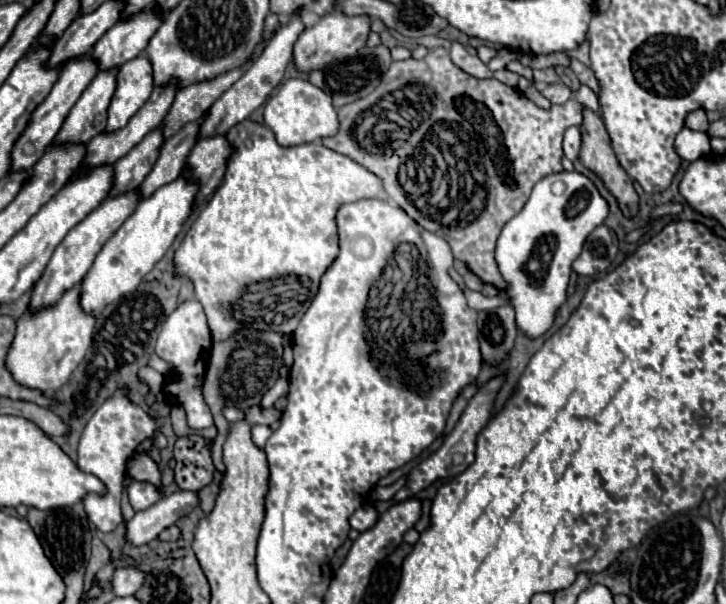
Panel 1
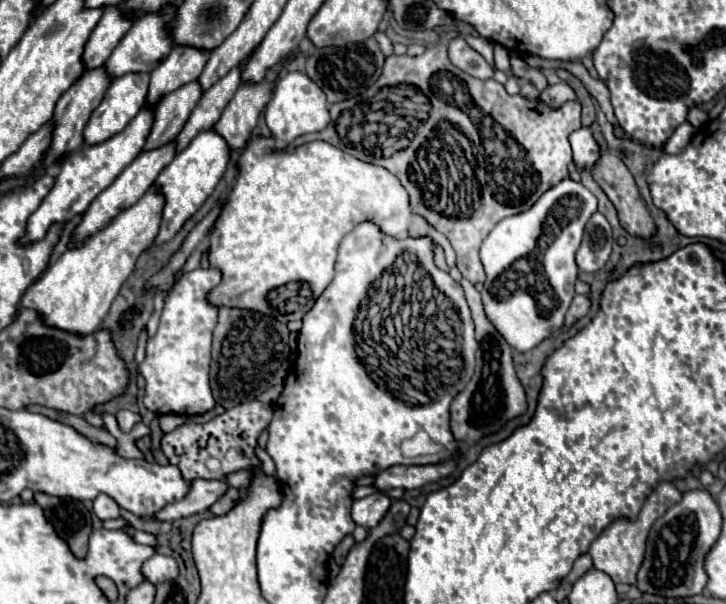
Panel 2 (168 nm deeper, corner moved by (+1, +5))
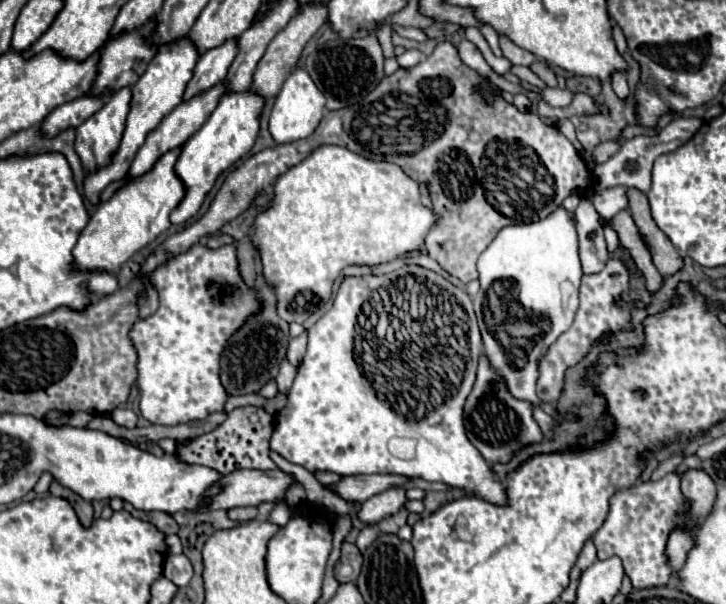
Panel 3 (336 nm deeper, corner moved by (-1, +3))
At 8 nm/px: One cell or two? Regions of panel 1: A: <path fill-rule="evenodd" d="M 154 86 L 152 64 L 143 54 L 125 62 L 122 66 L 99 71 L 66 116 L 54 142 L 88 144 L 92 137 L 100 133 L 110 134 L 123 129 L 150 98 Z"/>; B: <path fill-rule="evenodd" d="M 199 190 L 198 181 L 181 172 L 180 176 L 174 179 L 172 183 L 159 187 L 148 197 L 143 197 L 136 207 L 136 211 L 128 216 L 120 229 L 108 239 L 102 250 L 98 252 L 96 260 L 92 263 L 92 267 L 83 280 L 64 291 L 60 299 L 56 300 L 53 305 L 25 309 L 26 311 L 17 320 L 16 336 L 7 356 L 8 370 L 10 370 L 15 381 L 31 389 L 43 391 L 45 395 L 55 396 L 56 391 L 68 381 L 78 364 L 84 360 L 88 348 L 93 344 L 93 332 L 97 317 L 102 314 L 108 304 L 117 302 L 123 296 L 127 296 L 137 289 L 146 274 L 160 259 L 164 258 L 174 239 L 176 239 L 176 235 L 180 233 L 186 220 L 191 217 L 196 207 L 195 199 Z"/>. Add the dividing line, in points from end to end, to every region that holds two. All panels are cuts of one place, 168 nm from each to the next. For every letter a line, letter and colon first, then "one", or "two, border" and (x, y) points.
A: two, border (119, 66), (116, 72), (115, 90), (106, 111), (105, 131)
B: two, border (83, 280), (79, 304), (96, 318)

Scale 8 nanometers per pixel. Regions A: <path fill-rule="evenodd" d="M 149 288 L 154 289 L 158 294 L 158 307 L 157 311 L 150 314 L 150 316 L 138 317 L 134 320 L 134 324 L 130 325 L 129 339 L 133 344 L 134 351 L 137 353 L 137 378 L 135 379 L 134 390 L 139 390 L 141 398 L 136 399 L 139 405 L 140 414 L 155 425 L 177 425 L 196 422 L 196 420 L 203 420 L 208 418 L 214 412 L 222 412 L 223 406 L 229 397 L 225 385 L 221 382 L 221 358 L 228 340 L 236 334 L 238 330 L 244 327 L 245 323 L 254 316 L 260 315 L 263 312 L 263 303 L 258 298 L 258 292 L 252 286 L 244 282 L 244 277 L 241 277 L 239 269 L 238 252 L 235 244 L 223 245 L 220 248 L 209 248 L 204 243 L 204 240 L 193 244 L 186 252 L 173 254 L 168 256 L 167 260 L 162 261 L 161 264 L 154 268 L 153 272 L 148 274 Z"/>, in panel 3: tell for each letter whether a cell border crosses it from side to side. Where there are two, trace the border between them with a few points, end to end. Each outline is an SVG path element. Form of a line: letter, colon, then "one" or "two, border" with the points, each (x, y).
A: one

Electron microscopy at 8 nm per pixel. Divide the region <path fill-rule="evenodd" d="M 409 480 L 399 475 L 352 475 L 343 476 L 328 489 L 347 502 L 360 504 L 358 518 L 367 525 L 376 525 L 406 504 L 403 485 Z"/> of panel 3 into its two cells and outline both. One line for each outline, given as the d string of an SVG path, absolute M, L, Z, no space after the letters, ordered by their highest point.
M352 475L343 476L336 484L328 486L328 489L347 502L364 504L371 496L381 494L387 488L404 485L409 480L399 475Z
M393 486L387 488L385 492L371 496L364 504L358 507L358 518L367 525L376 525L376 523L393 516L406 504L406 489L404 486Z

